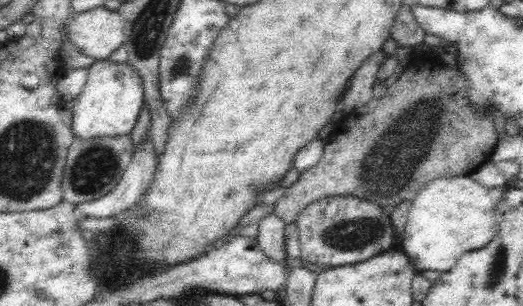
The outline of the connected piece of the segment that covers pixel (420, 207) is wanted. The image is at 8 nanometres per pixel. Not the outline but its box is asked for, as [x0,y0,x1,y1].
[398,175,507,272]

